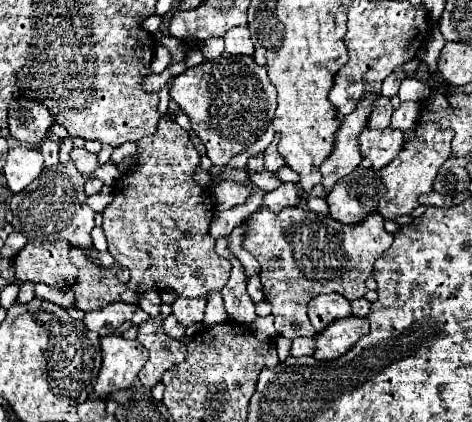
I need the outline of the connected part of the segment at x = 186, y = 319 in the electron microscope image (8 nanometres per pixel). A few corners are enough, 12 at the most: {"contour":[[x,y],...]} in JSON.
{"contour":[[182,298],[172,314],[184,328],[202,322],[206,298]]}

